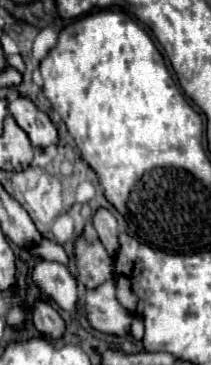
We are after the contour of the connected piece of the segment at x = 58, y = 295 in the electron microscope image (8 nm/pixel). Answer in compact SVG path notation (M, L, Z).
M36 261L30 277L42 289L42 293L54 299L64 311L76 313L78 287L66 265L54 261Z

